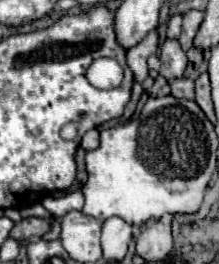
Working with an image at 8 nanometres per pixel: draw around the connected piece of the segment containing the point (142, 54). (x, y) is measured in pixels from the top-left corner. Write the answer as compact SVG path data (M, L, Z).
M150 31L146 35L144 41L140 41L134 49L128 49L126 53L126 63L130 67L130 71L134 73L134 79L138 83L142 83L146 77L148 77L148 65L146 65L146 59L156 53L158 49L158 33L156 31Z

